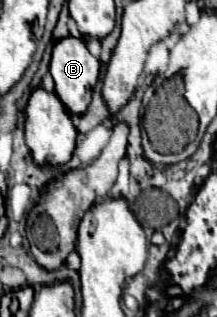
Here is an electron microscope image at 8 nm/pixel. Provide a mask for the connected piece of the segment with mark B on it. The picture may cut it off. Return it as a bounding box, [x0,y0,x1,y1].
[49,36,101,116]

